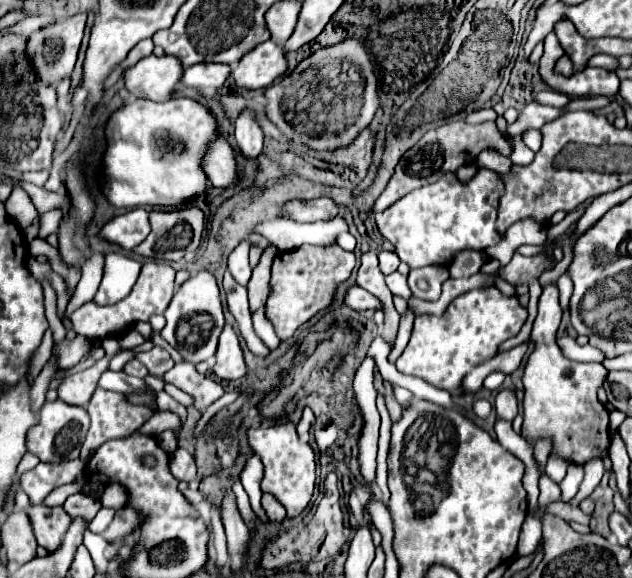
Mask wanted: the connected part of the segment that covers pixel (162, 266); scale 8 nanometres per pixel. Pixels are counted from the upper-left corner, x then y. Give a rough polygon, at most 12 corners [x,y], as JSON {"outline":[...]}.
{"outline":[[143,264],[127,298],[85,302],[71,314],[77,336],[109,340],[163,314],[175,270]]}

